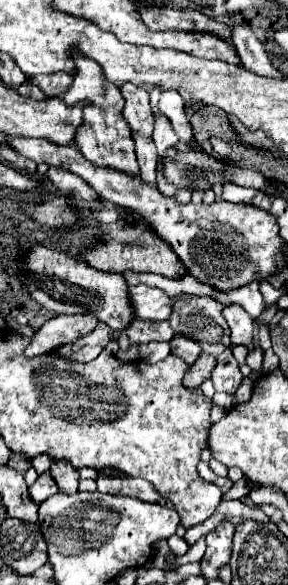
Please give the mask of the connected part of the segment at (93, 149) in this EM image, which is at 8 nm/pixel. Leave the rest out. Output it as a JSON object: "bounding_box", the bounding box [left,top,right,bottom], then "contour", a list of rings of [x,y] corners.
{"bounding_box":[62,50,140,176],"contour":[[[74,50],[72,60],[74,60],[74,66],[76,66],[74,82],[66,90],[62,100],[68,106],[78,106],[80,104],[84,108],[84,122],[78,128],[76,138],[74,138],[76,148],[82,152],[82,156],[86,160],[90,160],[98,168],[112,168],[112,170],[130,174],[130,176],[138,176],[140,170],[138,170],[138,162],[136,162],[132,130],[122,116],[124,98],[120,94],[120,90],[114,84],[106,82],[104,74],[102,74],[102,66],[98,66],[98,62],[90,60],[82,52]]]}

